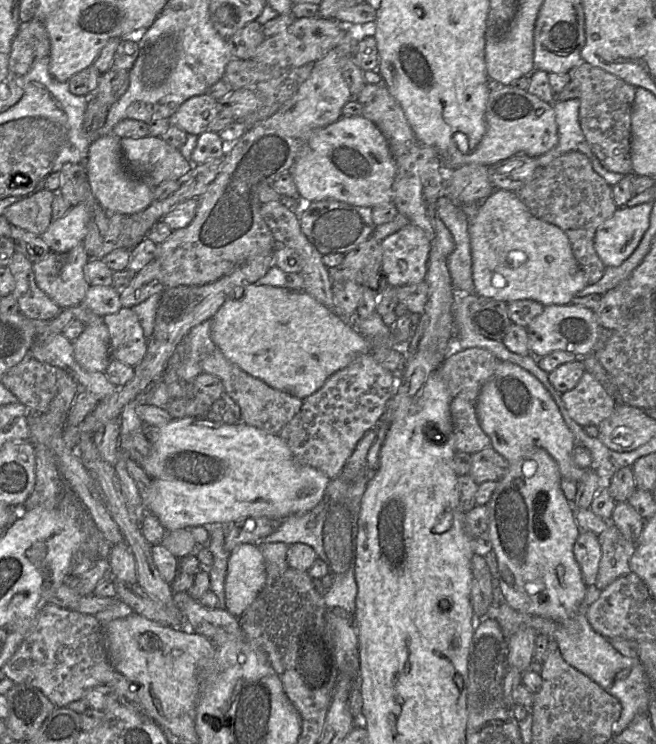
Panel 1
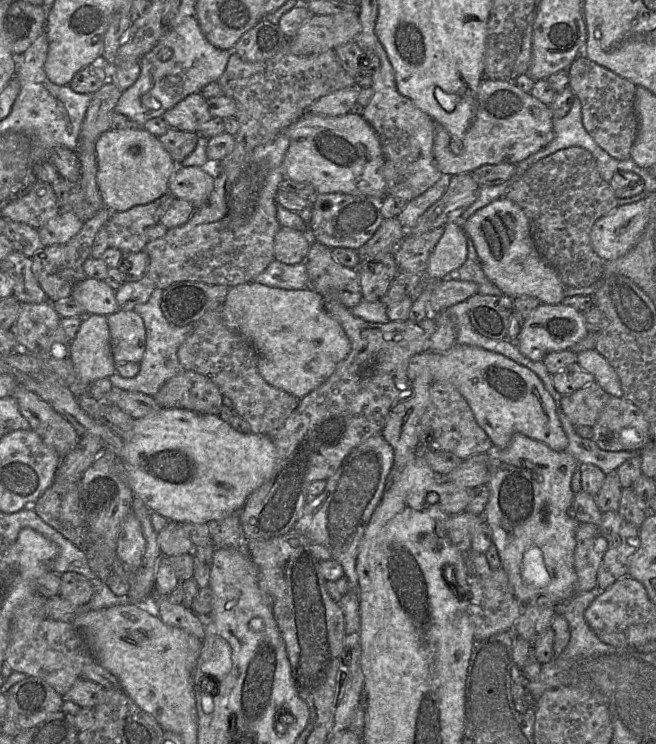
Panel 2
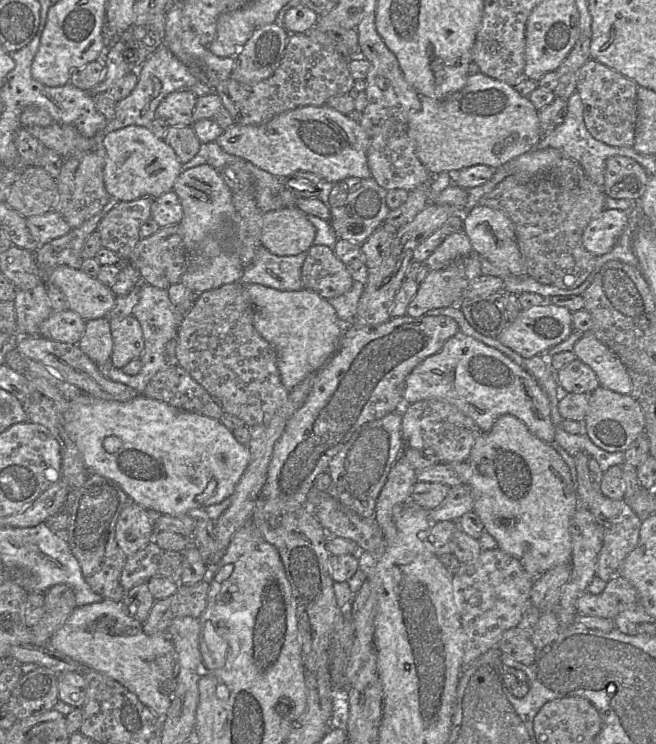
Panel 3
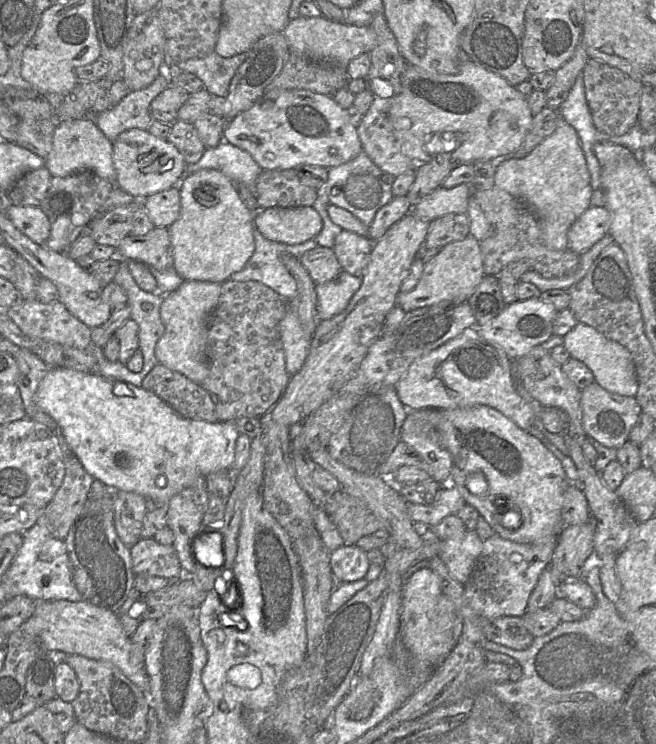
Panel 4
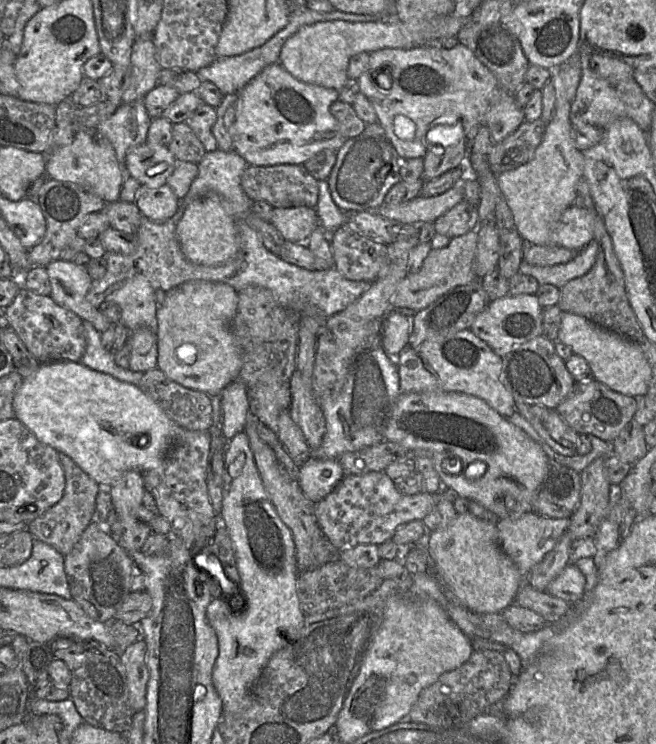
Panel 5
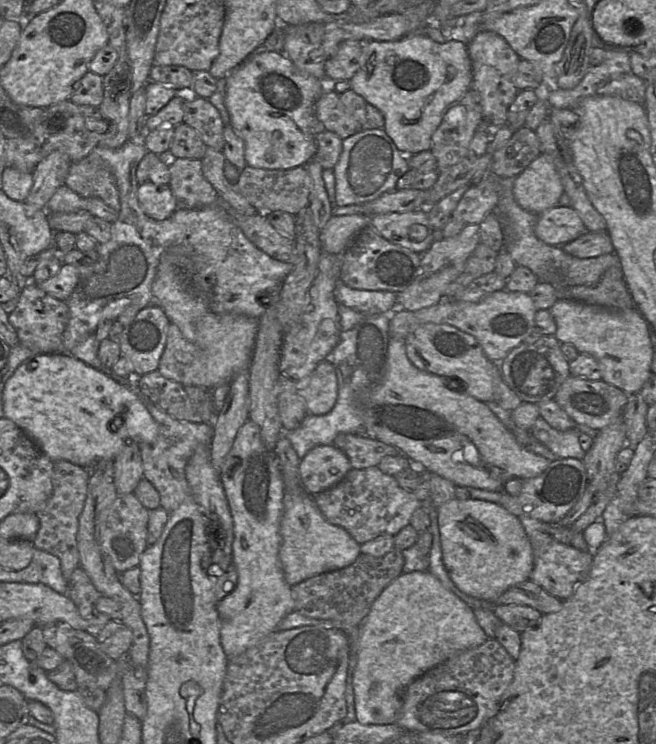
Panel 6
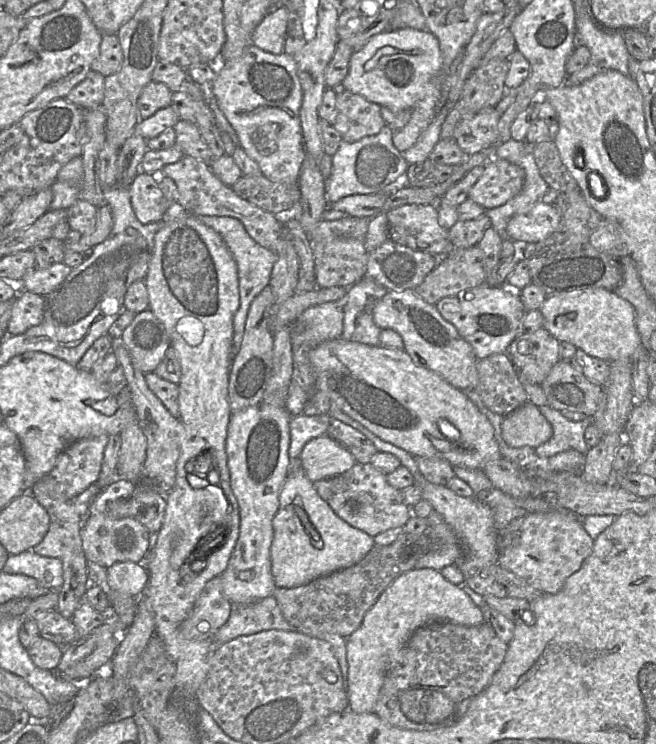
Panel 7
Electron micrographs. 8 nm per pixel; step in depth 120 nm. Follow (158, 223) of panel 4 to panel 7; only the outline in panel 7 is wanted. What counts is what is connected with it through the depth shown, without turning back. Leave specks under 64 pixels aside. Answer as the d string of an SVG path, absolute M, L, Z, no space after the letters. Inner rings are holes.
M139 172L129 185L129 193L134 213L143 224L162 220L171 205L159 187L157 175Z

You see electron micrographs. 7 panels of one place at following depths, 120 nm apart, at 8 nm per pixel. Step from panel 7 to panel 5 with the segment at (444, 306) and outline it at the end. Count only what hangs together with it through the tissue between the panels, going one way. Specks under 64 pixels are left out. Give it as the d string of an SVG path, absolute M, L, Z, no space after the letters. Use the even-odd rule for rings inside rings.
M535 294L506 295L491 301L488 306L477 315L469 330L483 340L496 355L503 359L517 346L542 335L543 309Z

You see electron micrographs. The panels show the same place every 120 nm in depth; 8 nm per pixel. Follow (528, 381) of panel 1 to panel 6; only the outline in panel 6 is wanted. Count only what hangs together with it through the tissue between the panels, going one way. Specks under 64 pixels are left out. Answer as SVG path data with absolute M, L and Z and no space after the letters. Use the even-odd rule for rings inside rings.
M426 323L406 336L406 355L418 369L456 379L458 388L484 403L495 400L496 387L502 379L499 363L489 360L478 341L470 334L448 324Z

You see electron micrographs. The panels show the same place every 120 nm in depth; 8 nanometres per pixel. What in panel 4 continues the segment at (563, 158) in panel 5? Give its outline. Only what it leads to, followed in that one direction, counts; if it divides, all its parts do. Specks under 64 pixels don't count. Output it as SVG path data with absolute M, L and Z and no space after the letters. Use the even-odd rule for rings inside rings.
M559 116L555 131L528 155L499 162L495 185L519 200L539 218L542 241L552 250L568 249L568 230L591 207L593 189L579 137L576 130Z

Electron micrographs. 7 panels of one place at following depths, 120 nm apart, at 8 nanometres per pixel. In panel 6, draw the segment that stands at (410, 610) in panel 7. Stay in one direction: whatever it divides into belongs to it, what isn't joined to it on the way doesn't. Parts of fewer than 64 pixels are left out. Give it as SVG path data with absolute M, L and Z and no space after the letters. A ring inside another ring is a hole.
M428 571L402 573L375 599L360 625L357 665L353 673L356 721L362 725L393 724L407 687L431 668L487 640L474 611Z

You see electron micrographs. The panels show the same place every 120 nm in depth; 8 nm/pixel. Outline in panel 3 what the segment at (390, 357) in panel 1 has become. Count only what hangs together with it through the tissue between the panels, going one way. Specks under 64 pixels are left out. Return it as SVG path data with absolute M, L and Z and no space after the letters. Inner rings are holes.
M244 284L254 306L253 325L257 332L274 348L281 381L288 391L301 383L310 373L320 370L339 349L345 325L339 320L334 307L317 293L300 289L280 291L261 284Z

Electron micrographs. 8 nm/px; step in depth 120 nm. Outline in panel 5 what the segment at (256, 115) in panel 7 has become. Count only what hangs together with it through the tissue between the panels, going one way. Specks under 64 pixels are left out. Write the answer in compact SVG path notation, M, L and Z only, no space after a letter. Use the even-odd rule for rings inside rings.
M280 63L265 67L238 94L232 126L233 147L248 165L304 165L322 150L339 150L347 140L341 136L338 123L330 112L331 104L338 100L338 91L301 82L286 71Z

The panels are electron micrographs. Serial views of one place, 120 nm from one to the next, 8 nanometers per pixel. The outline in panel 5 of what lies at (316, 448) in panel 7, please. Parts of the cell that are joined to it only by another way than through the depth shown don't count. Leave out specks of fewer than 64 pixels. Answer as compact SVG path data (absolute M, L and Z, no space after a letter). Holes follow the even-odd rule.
M310 457L299 467L299 484L304 495L317 504L330 494L345 476L338 459Z

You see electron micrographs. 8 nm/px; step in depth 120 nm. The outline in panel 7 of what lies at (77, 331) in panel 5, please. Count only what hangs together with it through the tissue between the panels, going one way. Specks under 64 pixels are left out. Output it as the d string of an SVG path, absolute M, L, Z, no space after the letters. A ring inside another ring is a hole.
M21 290L12 307L7 335L22 334L29 328L39 325L44 317L44 303L42 295Z

